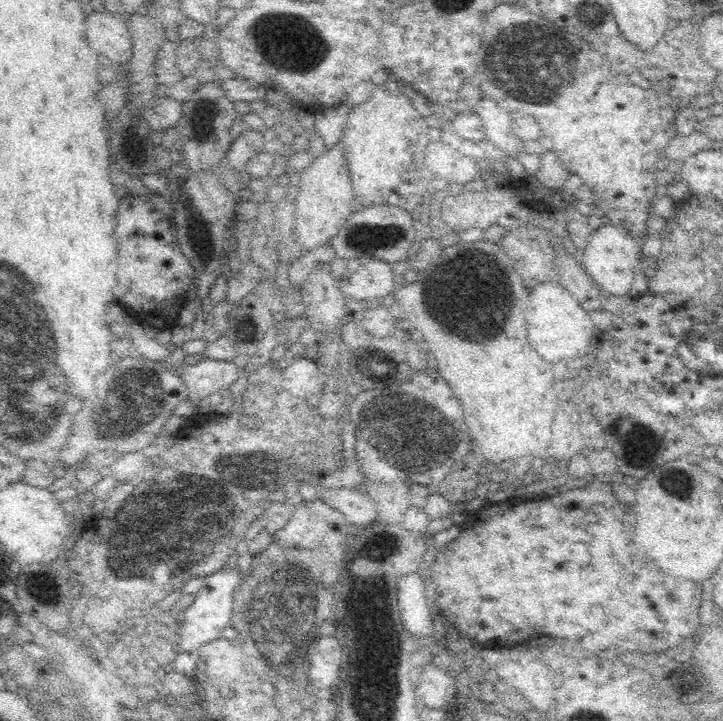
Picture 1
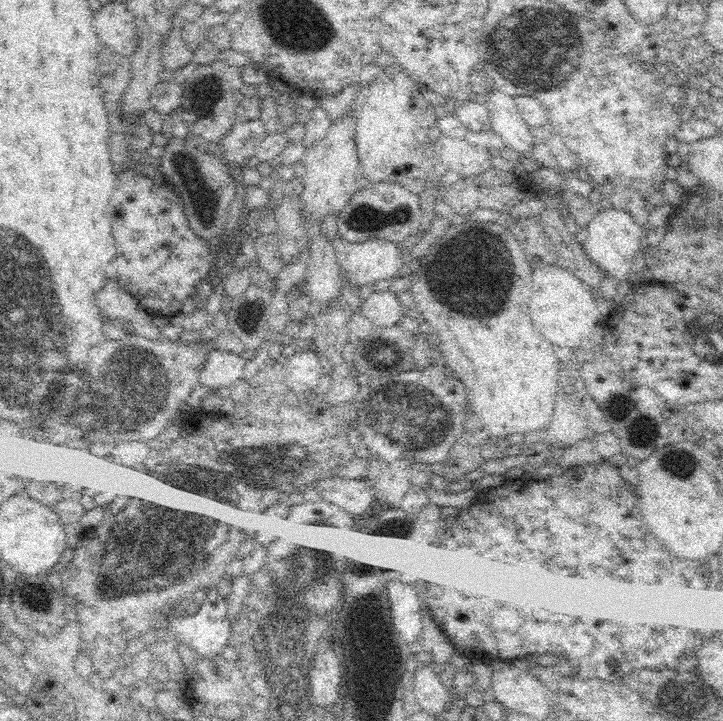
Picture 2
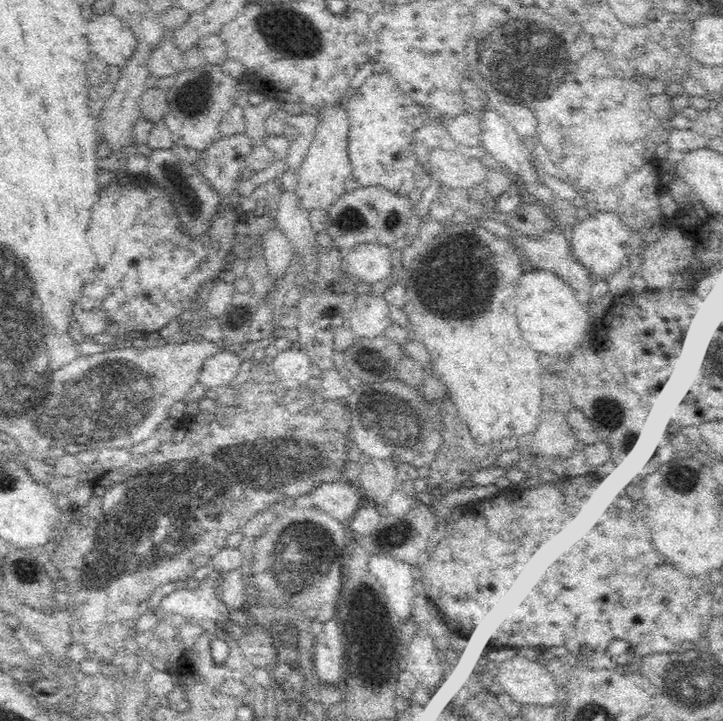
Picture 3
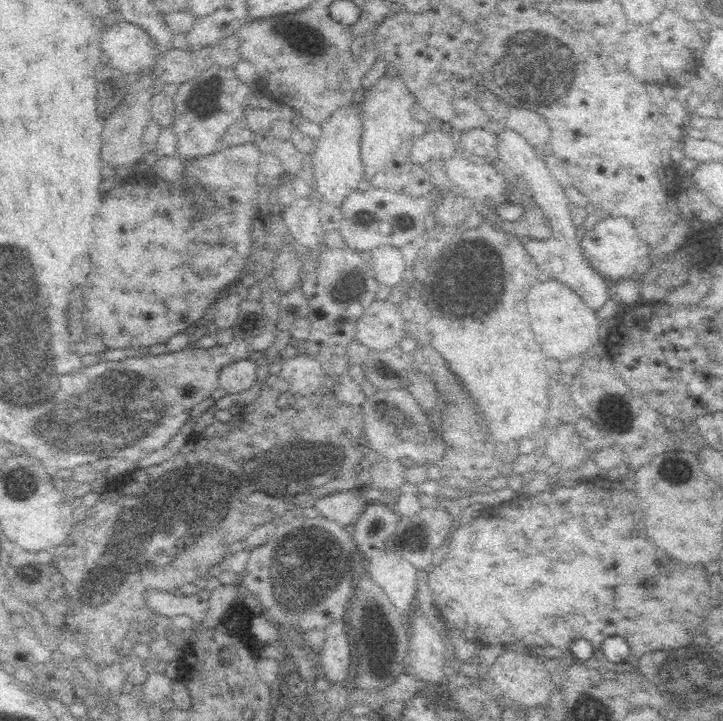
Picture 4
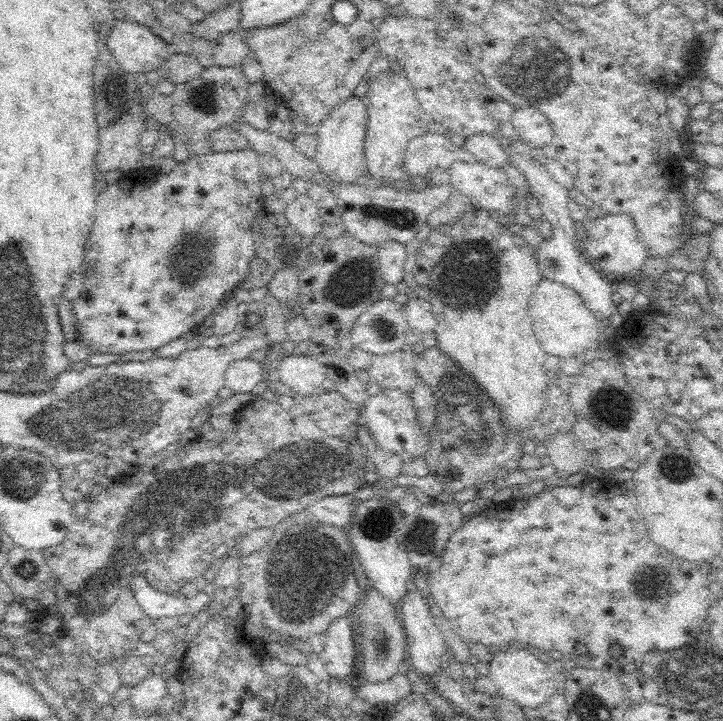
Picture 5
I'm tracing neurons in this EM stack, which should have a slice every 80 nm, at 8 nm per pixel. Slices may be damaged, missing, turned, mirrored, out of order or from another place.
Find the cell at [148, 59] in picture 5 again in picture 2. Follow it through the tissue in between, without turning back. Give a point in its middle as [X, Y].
[116, 27]

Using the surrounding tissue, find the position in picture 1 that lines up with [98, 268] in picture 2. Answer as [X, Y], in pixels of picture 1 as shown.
[93, 293]

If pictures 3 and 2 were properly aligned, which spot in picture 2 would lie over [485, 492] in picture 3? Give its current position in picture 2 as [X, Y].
[499, 480]

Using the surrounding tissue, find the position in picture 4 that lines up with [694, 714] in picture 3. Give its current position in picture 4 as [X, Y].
[690, 711]

